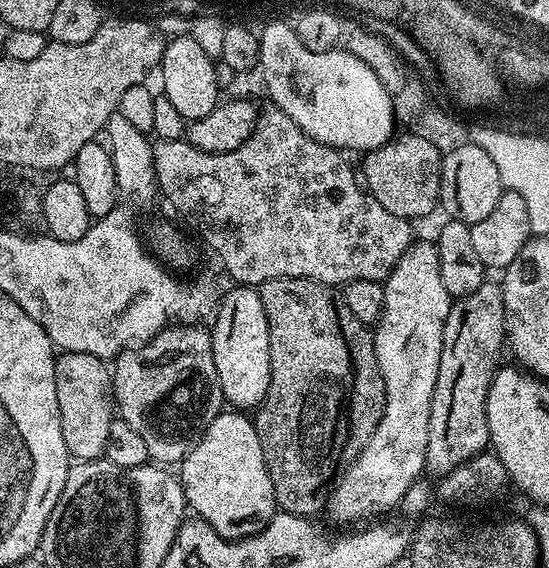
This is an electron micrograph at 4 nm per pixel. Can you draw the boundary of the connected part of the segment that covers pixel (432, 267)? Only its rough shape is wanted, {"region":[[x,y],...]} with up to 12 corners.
{"region":[[437,244],[387,275],[386,406],[329,490],[338,527],[397,510],[426,469],[452,304]]}

